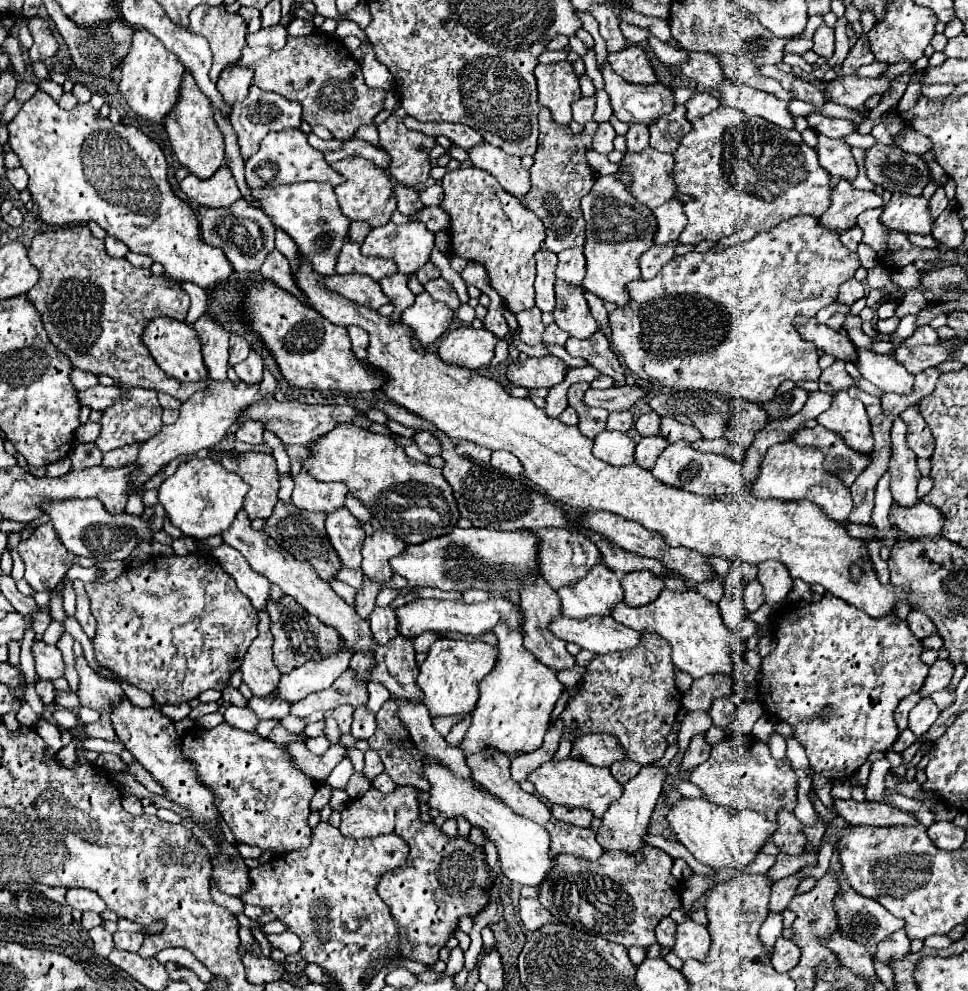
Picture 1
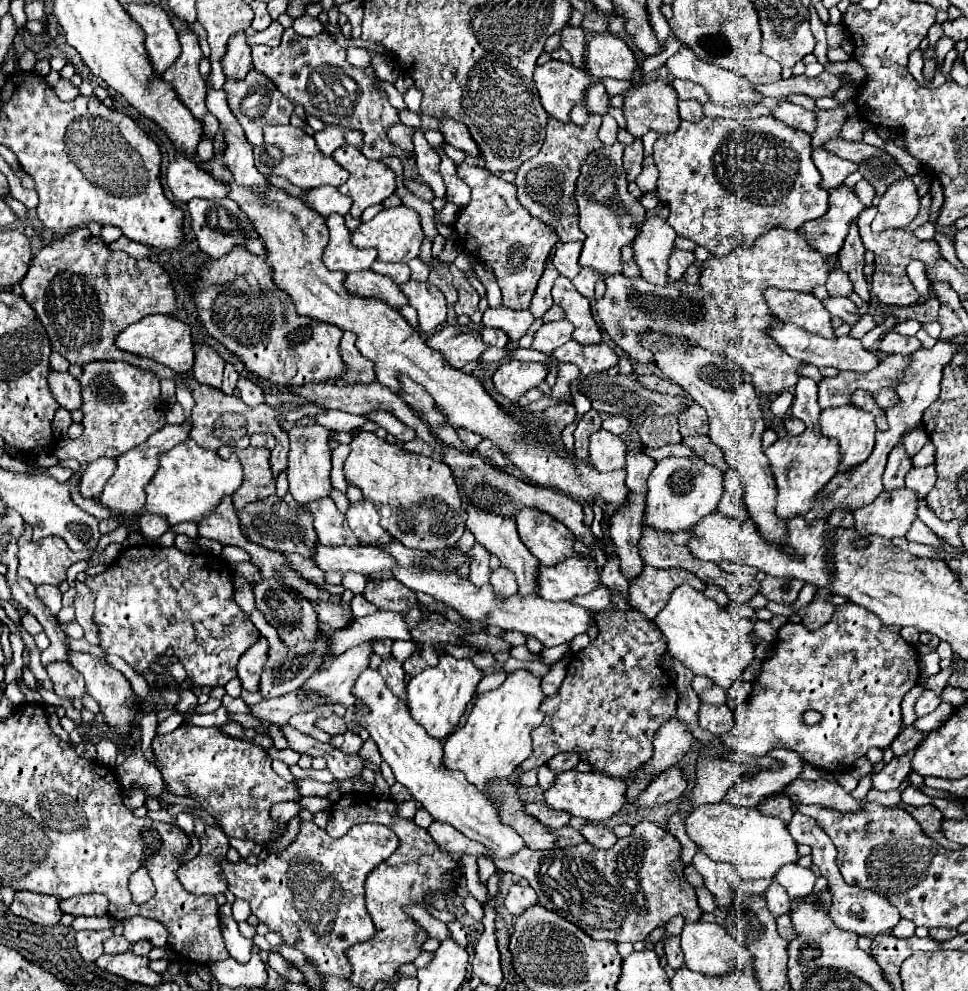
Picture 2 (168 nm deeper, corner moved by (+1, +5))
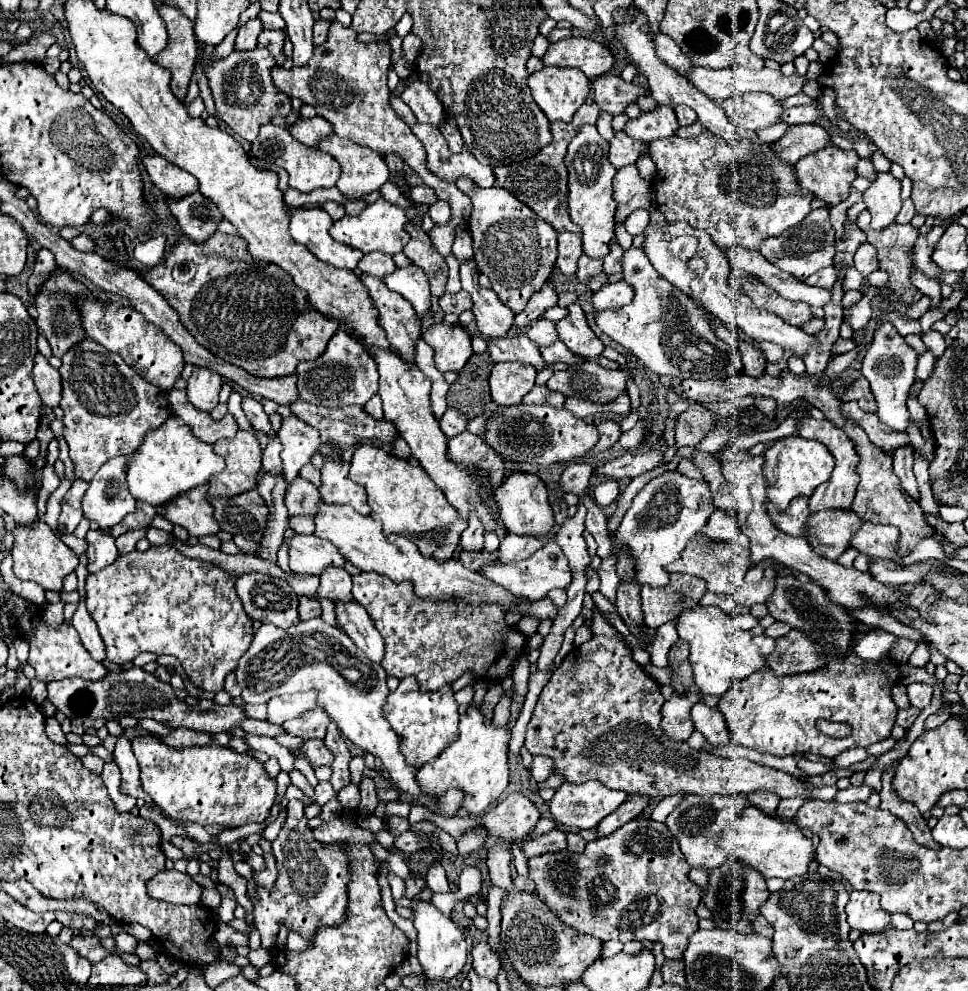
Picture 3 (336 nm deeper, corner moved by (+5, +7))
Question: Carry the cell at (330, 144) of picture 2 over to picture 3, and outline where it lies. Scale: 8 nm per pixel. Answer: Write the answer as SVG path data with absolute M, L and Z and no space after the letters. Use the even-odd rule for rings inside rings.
M298 116L298 120L286 128L298 142L308 144L308 146L318 146L320 138L326 138L328 134L332 134L332 128L328 126L328 122L322 116L314 116L314 118L302 118Z

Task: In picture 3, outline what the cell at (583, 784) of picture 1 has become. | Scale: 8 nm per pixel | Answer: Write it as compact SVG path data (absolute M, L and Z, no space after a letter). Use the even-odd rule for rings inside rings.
M568 782L562 784L554 798L550 800L550 810L556 822L568 826L568 828L596 828L602 818L612 814L628 796L622 790L610 790L606 786L600 786L600 782L584 782L570 786Z

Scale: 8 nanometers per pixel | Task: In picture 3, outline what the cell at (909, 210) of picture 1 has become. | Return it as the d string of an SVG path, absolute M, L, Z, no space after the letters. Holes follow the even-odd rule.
M876 174L870 188L864 190L864 204L872 214L872 228L882 230L890 226L900 212L900 182L890 174Z

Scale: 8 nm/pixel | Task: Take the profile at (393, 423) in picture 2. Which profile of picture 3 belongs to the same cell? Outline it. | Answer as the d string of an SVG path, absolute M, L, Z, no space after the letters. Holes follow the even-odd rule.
M298 398L298 402L296 400L292 402L290 410L292 410L292 414L300 416L304 422L314 426L320 432L322 440L338 444L340 448L350 448L356 440L366 440L366 438L376 438L376 440L380 440L384 444L390 444L394 438L398 438L398 432L396 432L396 428L390 422L386 422L386 420L376 422L374 418L368 418L368 414L364 414L362 406L324 408L324 406L312 406L312 404L308 404L308 402Z

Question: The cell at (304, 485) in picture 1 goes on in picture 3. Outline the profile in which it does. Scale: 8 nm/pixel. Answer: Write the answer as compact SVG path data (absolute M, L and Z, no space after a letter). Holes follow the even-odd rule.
M296 416L284 418L282 426L278 430L278 438L284 446L282 450L282 466L284 476L288 482L298 478L298 470L306 464L310 464L310 456L318 450L320 434L310 424L302 422Z

